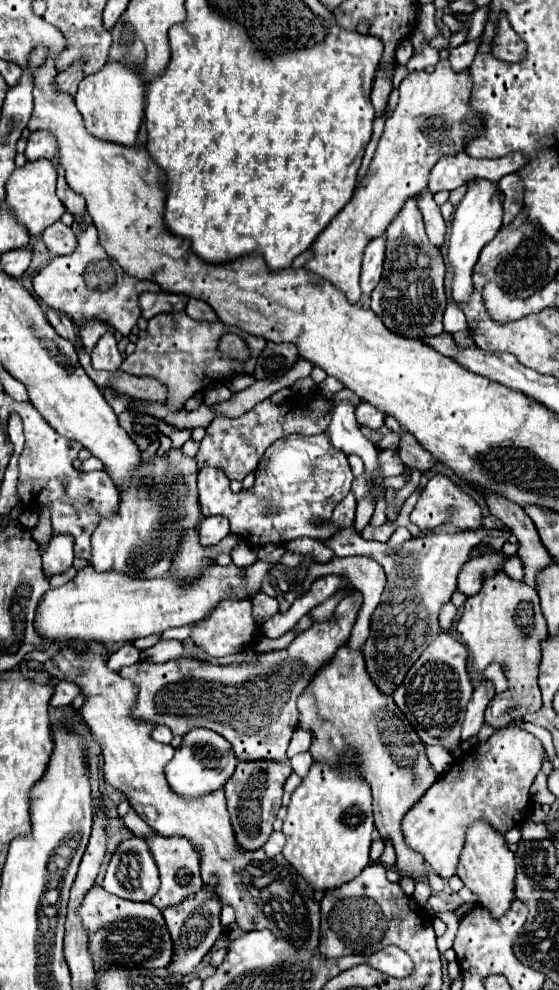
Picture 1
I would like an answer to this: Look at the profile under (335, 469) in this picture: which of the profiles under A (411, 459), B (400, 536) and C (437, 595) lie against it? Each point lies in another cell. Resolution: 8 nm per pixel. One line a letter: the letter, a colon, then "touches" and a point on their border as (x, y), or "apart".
A: apart
B: apart
C: touches (331, 537)

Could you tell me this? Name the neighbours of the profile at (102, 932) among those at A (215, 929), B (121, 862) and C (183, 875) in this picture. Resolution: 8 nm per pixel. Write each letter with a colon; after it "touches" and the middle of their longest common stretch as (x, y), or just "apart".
A: touches (170, 937)
B: touches (123, 898)
C: touches (156, 906)

